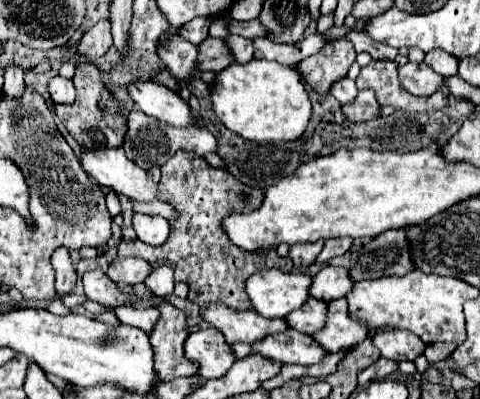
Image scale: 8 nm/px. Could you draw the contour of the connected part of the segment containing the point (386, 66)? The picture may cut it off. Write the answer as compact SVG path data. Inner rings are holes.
M371 61L361 69L357 77L359 89L373 89L377 101L387 107L395 107L401 111L427 113L433 109L443 109L447 105L449 93L437 93L431 97L415 97L405 91L397 79L397 65L393 61Z

